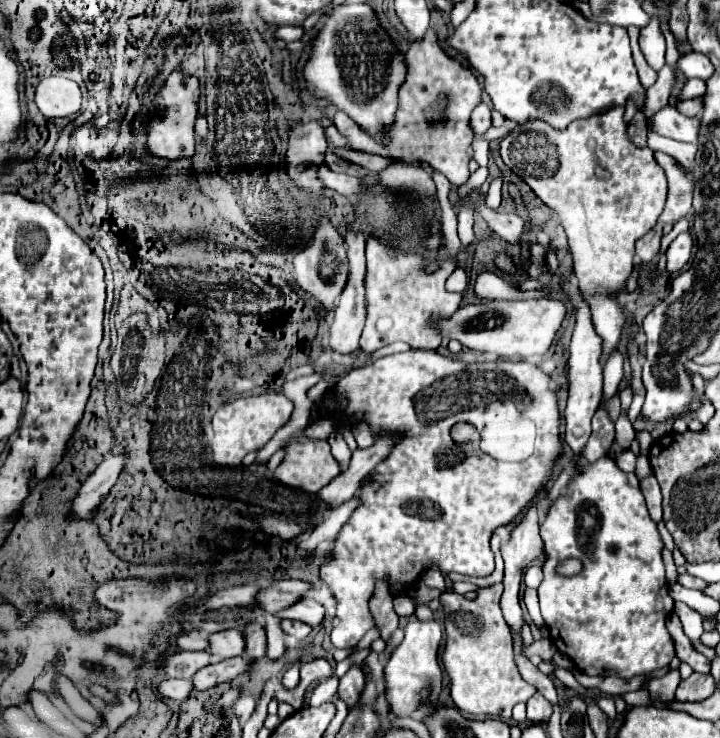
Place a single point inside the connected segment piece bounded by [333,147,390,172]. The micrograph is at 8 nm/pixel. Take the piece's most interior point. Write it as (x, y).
(372, 162)

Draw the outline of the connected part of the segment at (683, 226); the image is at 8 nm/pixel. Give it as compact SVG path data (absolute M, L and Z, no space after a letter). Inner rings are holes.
M686 218L680 219L673 227L673 229L661 239L661 248L656 257L656 261L662 256L666 251L670 243L681 233L689 231L691 228L690 222Z

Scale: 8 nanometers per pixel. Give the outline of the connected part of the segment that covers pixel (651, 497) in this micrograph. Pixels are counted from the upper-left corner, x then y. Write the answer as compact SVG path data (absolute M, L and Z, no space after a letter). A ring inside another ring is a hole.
M647 477L641 481L641 489L643 489L643 495L645 495L645 501L647 501L647 509L649 509L649 515L655 523L661 521L661 491L659 491L659 485L655 481L655 477Z

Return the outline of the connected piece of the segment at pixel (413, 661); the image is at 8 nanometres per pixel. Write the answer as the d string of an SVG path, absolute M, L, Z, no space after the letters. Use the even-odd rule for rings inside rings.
M413 615L409 617L409 621L405 625L405 639L393 651L393 655L389 657L389 661L385 665L385 683L387 683L385 697L387 697L387 701L391 705L391 711L395 715L407 717L409 713L413 713L421 703L419 689L423 689L423 687L431 687L431 691L433 691L431 699L439 697L443 669L437 663L437 649L439 649L441 635L443 635L443 627L435 619L419 621Z

